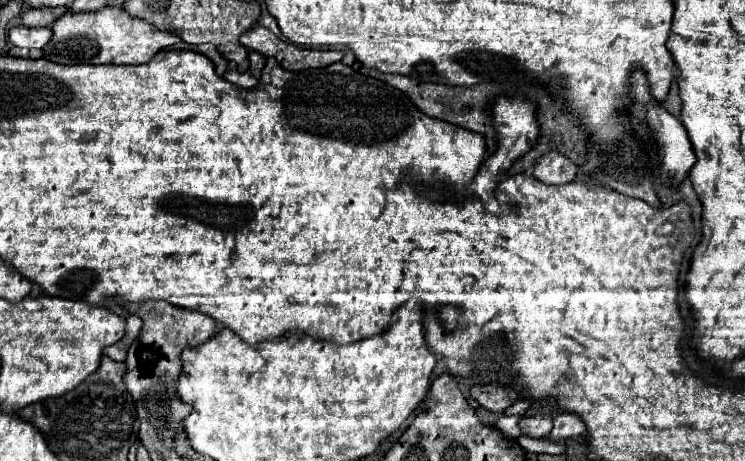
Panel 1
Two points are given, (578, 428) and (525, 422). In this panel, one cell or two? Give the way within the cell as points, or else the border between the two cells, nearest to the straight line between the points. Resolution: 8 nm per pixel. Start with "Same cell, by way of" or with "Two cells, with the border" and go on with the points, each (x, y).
Two cells, with the border (547, 438), (547, 436), (550, 434), (551, 428), (553, 427), (552, 417)

